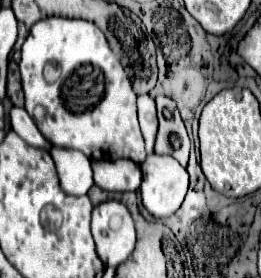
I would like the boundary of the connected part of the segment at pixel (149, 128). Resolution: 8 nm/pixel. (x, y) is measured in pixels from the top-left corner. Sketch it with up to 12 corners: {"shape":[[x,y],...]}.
{"shape":[[138,96],[140,120],[146,150],[154,152],[158,132],[154,98]]}

